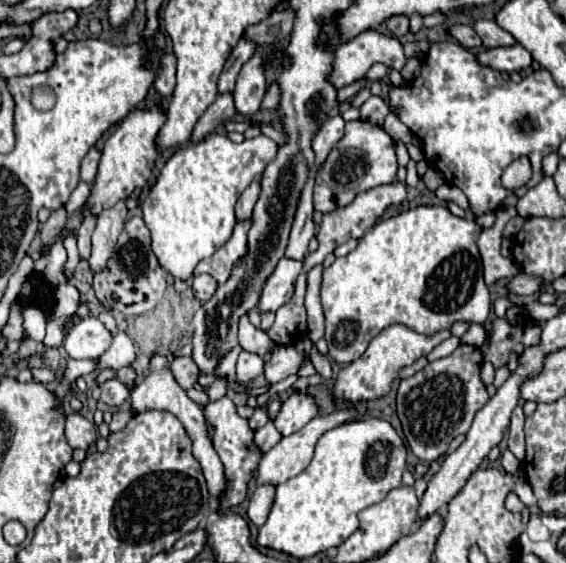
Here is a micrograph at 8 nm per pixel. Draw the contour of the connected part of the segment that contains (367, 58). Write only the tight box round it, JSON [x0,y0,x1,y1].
[332,30,406,88]

